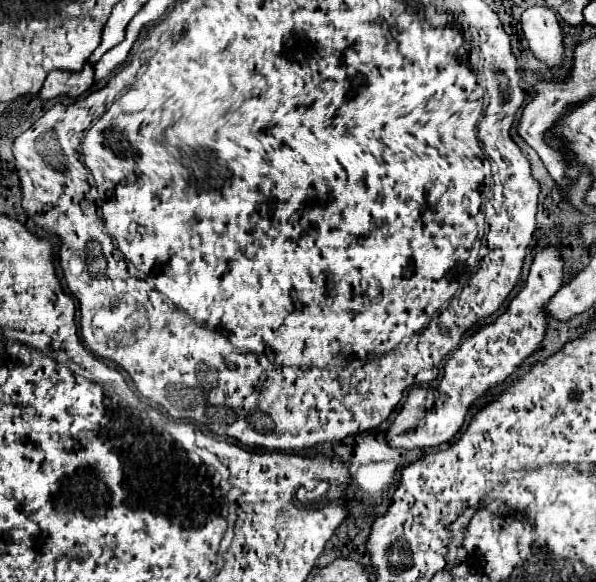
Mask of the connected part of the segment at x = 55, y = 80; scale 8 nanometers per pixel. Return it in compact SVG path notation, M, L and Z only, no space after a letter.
M88 61L80 71L50 71L44 87L40 89L42 99L52 99L58 95L68 95L68 97L80 97L88 93L94 85L94 65Z

